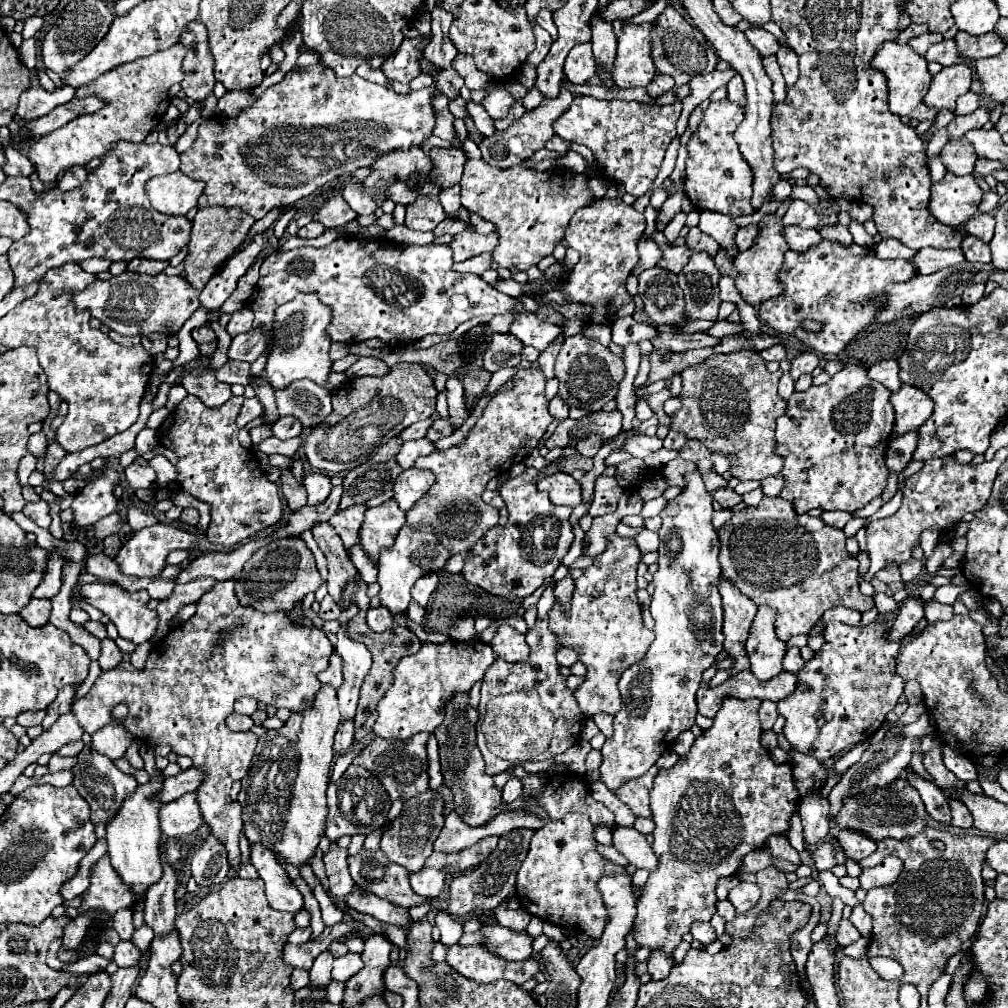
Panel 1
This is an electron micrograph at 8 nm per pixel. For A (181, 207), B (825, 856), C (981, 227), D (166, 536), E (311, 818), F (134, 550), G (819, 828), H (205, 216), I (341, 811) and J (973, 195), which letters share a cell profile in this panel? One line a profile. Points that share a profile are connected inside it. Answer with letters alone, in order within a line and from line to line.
A
B
C
D F
E
G
H
I
J

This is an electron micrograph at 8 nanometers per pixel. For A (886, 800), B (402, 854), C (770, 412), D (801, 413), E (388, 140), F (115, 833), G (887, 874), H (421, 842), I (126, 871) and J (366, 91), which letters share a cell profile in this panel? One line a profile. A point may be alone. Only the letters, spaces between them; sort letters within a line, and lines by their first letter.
A
B H
C
D
E J
F I
G

